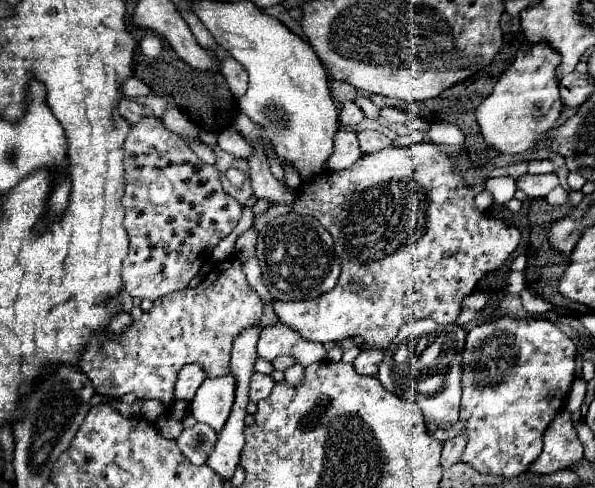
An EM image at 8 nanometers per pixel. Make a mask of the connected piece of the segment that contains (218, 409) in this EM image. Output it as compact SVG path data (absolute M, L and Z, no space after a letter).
M227 373L223 377L205 379L191 401L191 415L199 423L207 423L217 433L223 429L231 405L235 399L235 375Z

